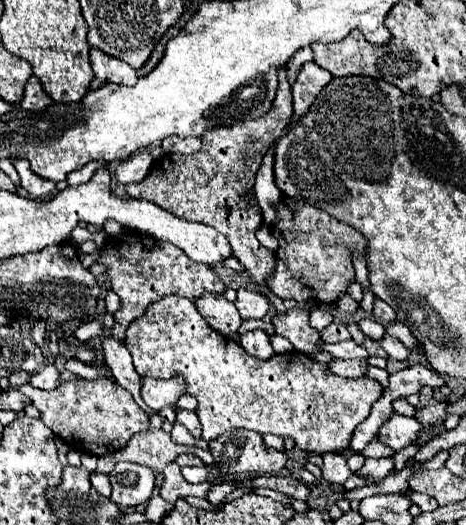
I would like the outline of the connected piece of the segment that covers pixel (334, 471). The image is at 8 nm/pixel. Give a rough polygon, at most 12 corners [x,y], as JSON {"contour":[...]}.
{"contour":[[341,453],[323,455],[323,479],[341,485],[353,475]]}

